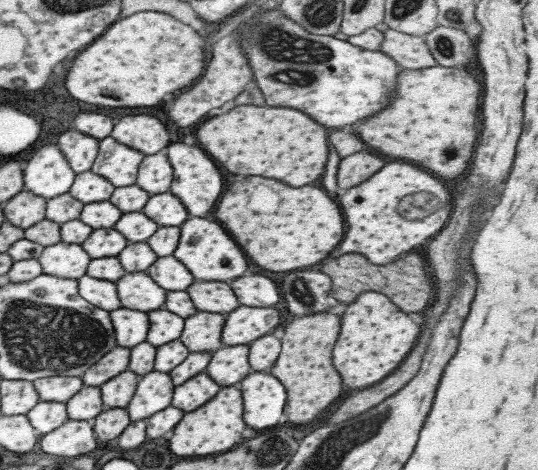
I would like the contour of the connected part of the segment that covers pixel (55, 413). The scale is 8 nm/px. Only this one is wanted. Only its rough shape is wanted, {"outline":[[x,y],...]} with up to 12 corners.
{"outline":[[42,400],[27,413],[42,436],[69,419],[65,403]]}

